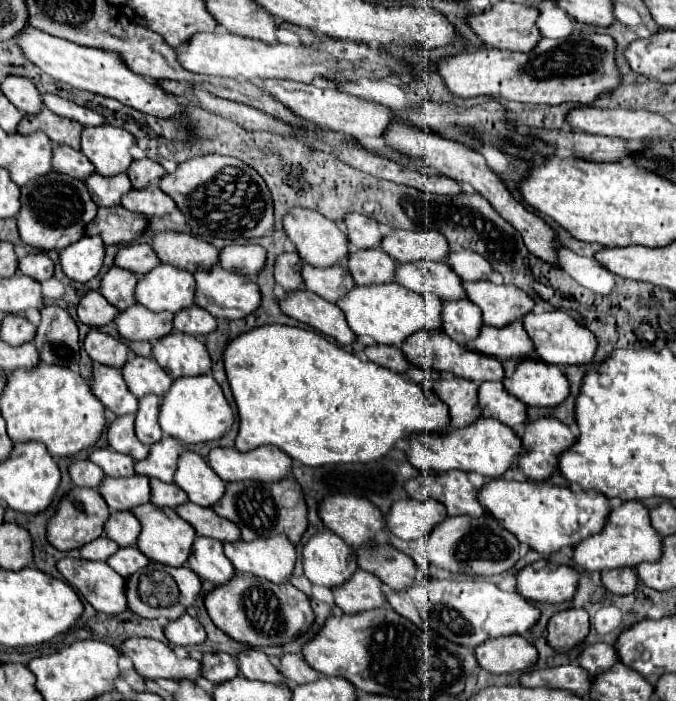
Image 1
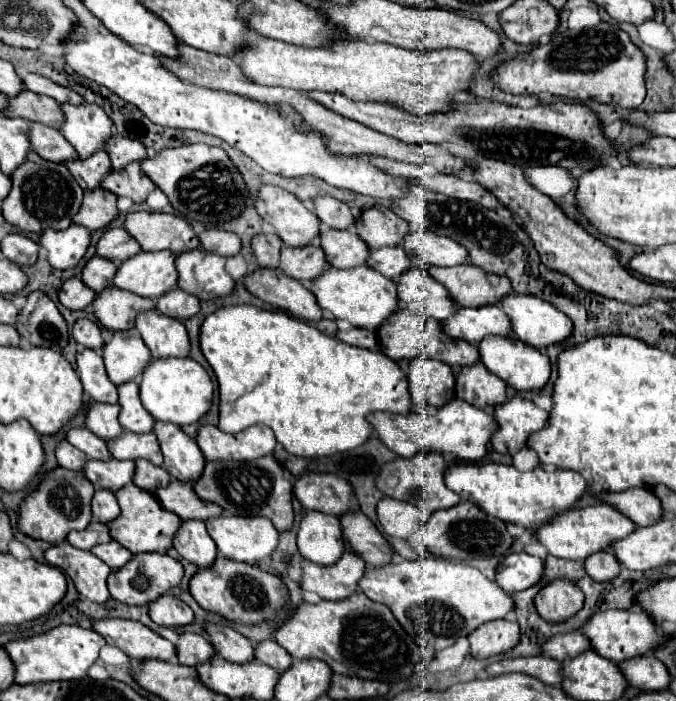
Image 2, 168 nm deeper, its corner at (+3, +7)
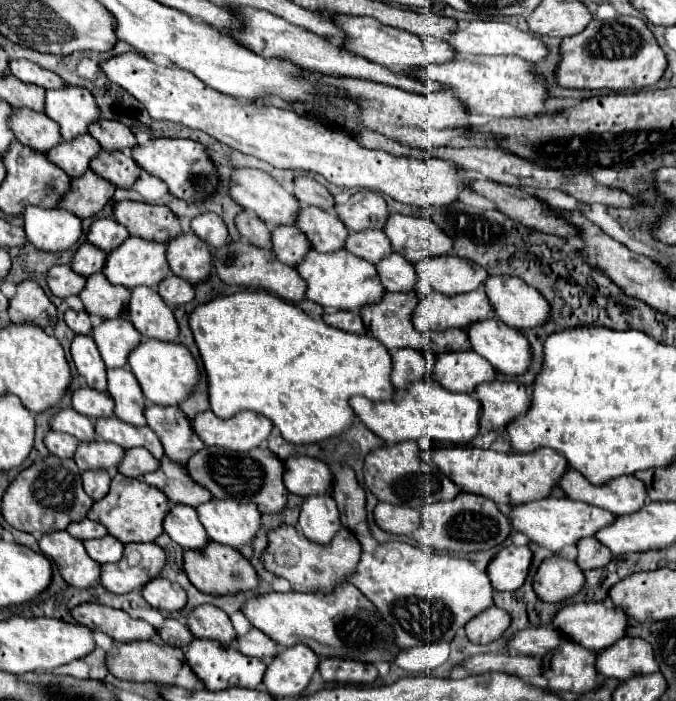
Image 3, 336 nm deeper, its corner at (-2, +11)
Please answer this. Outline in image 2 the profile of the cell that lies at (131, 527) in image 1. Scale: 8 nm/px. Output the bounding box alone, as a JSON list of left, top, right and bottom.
[91,490,119,524]

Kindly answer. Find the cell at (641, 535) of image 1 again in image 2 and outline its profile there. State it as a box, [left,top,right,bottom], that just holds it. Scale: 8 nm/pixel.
[535,504,635,560]

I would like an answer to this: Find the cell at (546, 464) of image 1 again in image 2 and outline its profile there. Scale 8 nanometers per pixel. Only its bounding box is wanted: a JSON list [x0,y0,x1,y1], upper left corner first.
[491,396,549,454]

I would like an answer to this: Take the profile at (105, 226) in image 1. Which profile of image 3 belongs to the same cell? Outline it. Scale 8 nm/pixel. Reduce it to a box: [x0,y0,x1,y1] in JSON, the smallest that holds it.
[60,170,116,218]

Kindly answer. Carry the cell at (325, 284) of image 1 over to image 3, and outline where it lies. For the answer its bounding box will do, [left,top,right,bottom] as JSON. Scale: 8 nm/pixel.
[272,226,312,268]

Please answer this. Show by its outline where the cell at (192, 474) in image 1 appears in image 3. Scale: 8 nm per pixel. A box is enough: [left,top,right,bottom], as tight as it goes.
[144,408,204,464]

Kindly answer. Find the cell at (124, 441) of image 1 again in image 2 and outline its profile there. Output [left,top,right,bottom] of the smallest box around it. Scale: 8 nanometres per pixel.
[85,402,123,440]

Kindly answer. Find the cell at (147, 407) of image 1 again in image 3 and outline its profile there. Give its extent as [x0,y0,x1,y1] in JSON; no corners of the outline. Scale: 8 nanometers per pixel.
[108,368,146,426]

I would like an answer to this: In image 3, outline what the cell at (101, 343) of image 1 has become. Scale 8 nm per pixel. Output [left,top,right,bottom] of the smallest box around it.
[64,310,92,334]

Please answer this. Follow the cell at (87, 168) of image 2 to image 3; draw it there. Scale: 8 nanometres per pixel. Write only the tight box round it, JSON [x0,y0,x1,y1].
[46,134,100,178]

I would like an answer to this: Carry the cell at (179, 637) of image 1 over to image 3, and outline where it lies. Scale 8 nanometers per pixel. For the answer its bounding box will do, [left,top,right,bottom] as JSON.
[142,578,186,612]

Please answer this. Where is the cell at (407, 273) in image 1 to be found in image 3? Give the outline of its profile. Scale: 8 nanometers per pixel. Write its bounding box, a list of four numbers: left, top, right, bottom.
[346,230,394,264]

